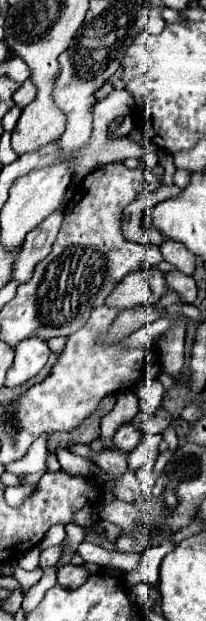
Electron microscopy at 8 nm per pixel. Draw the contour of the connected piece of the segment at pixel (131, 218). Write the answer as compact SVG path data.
M158 164L153 168L153 172L156 174L160 181L160 188L155 190L149 190L146 186L144 194L140 194L132 204L128 204L128 208L124 208L124 216L122 216L122 230L124 230L124 236L132 242L140 242L140 244L156 244L160 246L164 242L164 236L150 228L146 224L146 212L154 206L154 204L160 204L164 200L170 200L170 198L176 198L180 194L180 188L178 186L164 186L163 183L163 167Z

